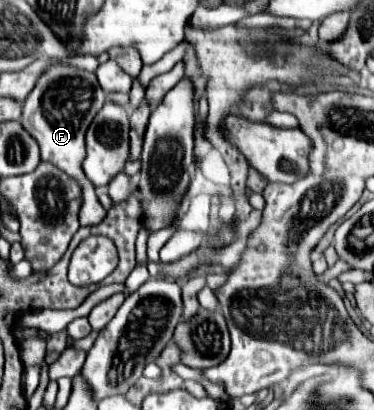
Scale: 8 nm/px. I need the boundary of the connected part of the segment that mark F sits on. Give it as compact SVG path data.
M52 63L36 81L34 89L26 97L22 105L22 127L38 141L42 161L48 161L62 171L66 171L70 177L78 179L82 183L82 211L80 211L80 225L98 225L106 217L106 209L100 205L92 183L82 175L82 155L86 155L84 149L84 133L88 125L92 123L94 115L104 105L104 91L98 85L98 79L94 73L78 69L74 65L66 63Z

